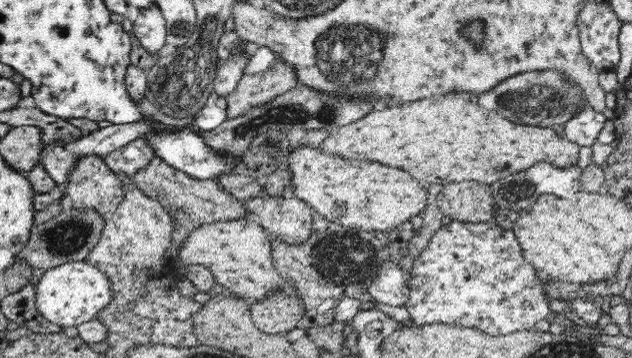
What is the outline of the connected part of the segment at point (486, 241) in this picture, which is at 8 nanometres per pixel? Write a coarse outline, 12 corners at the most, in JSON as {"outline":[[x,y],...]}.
{"outline":[[453,219],[413,262],[413,324],[492,336],[552,313],[512,230]]}

